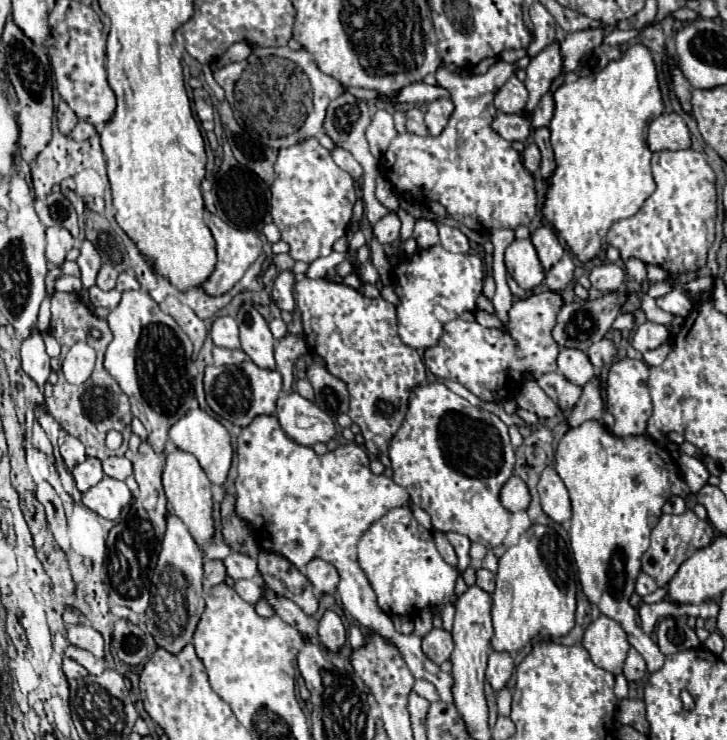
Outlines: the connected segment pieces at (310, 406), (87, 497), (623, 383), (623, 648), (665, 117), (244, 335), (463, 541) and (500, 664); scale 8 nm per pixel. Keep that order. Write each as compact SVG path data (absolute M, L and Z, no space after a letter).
M299 393L281 395L277 401L275 415L283 431L301 445L315 445L317 441L327 443L335 435L333 419L321 411L313 401Z
M103 477L95 487L83 493L83 505L109 521L115 521L121 509L131 500L132 494L125 481L117 481L111 477Z
M621 359L611 365L609 375L607 375L607 411L615 417L615 425L609 429L617 437L629 437L629 435L643 435L647 419L653 413L649 389L647 389L647 379L649 379L649 367L643 361L637 359Z
M601 615L587 627L583 635L583 647L587 649L587 653L591 655L591 661L597 667L613 675L619 675L623 671L623 663L631 645L621 625Z
M663 113L653 119L649 125L647 143L651 151L687 149L691 145L691 139L683 117L677 113Z
M243 301L237 311L237 323L241 331L241 349L255 361L259 367L275 369L273 359L273 335L269 331L267 321L257 311L253 301Z
M447 533L447 539L449 539L449 543L455 547L455 553L457 553L457 557L459 557L459 571L463 573L467 567L469 567L469 545L471 545L471 541L465 537L465 535L461 535L461 533Z
M493 651L489 655L489 667L487 667L487 673L485 673L493 691L501 691L507 685L511 673L513 673L511 657L507 653L495 653Z

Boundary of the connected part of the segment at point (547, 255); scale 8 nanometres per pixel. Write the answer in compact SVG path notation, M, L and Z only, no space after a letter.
M547 225L539 227L539 229L531 235L531 241L533 241L533 245L535 245L537 257L539 257L541 265L543 265L543 269L545 269L545 273L547 273L555 263L559 263L559 259L561 259L563 253L565 253L561 241L557 239L557 233L555 233L551 227L547 227Z

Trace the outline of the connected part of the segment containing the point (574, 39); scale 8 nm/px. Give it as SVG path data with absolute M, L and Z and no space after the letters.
M613 27L605 29L585 29L577 33L569 33L561 41L561 55L563 55L563 73L577 73L581 59L591 51L595 45L601 45L603 37L613 31Z

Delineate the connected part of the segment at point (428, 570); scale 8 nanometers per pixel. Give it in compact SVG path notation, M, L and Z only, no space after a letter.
M409 507L391 509L379 521L375 521L363 533L357 553L363 573L367 575L373 591L377 591L379 607L391 617L413 617L425 607L431 607L433 613L439 615L445 605L457 601L457 569L445 563L437 551L433 533L417 523Z

